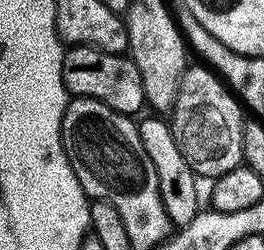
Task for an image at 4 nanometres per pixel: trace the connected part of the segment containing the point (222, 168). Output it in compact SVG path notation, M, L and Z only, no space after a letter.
M188 68L187 73L183 76L183 83L179 98L173 110L173 118L170 127L175 133L177 143L181 147L181 155L185 155L185 159L189 163L189 167L195 172L195 176L200 179L218 179L229 175L229 171L237 171L244 168L245 162L245 127L248 118L243 117L245 114L244 106L238 97L231 92L230 88L210 68L203 69Z

